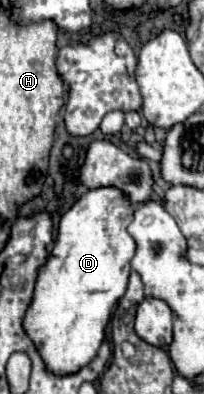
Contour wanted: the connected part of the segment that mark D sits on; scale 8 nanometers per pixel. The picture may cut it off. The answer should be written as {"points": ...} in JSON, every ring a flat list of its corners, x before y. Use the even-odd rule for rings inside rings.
{"points":[[95,188,87,190,59,220,55,246,47,256,47,262,39,268,35,290,23,318,23,330,35,342,47,370,51,374,75,374,83,366,91,364,99,346,105,340,105,326,111,318,113,308,125,294,129,278,129,262,135,254,135,240,129,236,127,226,133,220,133,208,127,196,117,188]]}

